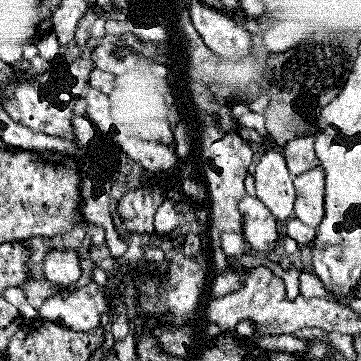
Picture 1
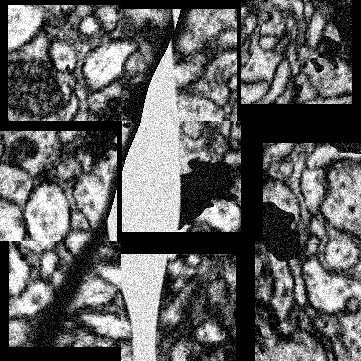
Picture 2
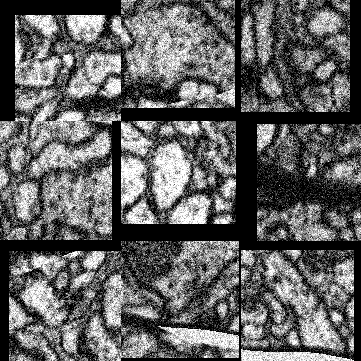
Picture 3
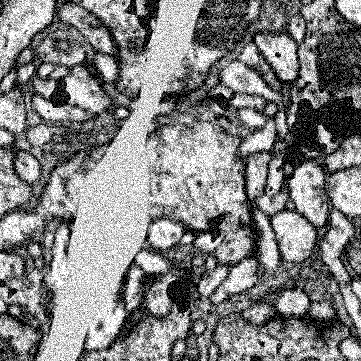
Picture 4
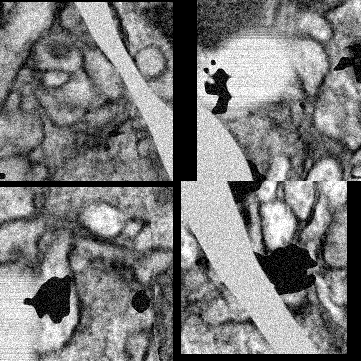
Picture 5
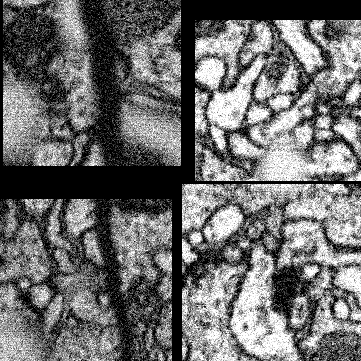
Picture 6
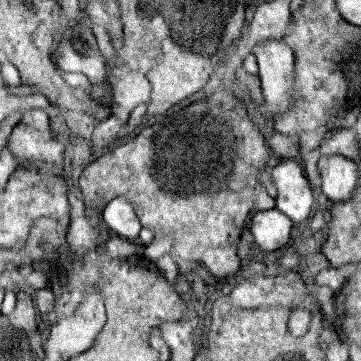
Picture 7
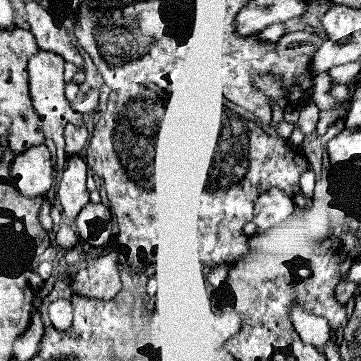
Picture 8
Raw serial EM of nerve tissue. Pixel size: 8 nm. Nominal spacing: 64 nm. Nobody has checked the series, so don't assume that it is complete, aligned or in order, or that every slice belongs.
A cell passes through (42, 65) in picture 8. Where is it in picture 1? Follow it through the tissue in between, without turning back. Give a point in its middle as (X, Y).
(225, 39)

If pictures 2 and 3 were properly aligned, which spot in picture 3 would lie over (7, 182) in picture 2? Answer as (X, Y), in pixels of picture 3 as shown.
(125, 139)

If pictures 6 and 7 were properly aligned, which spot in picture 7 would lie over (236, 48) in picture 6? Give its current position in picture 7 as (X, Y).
(126, 27)

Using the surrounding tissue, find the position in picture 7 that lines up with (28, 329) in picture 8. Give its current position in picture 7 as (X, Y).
(333, 336)

